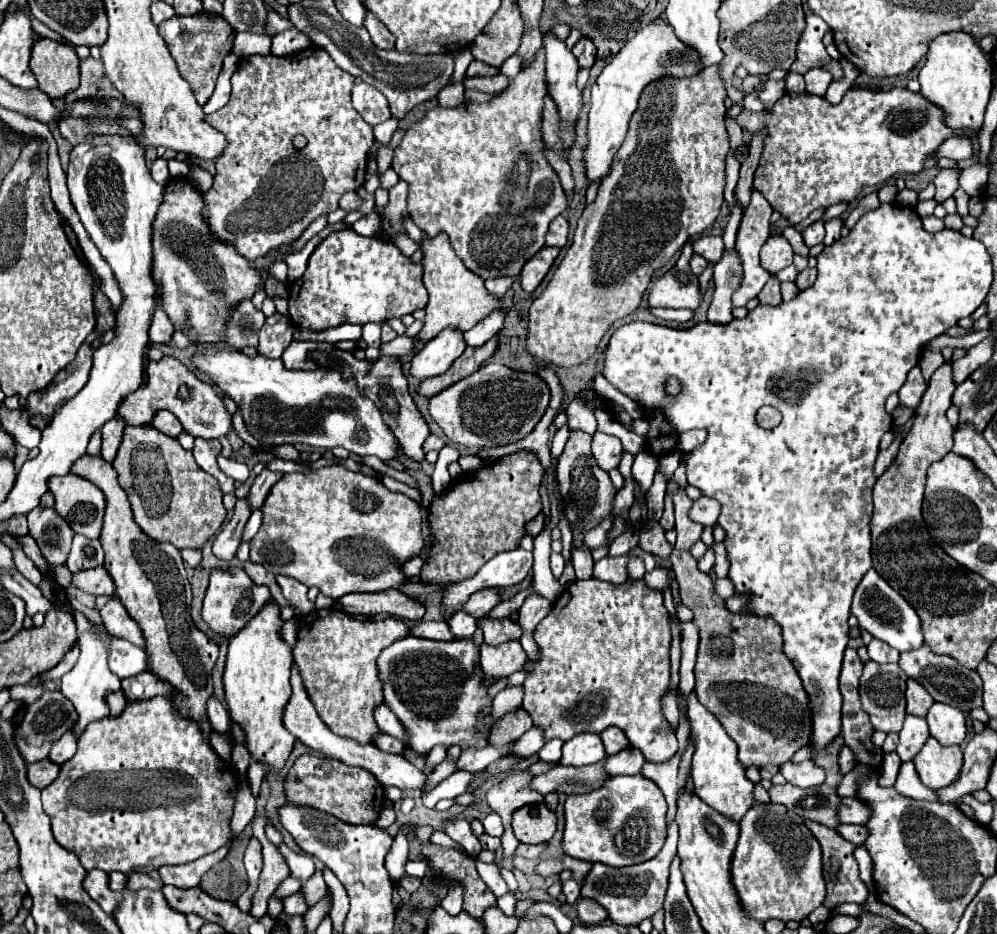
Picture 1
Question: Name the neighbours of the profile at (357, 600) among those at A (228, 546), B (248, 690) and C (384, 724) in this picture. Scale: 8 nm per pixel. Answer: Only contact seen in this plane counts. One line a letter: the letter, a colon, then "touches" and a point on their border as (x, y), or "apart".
A: apart
B: apart
C: apart

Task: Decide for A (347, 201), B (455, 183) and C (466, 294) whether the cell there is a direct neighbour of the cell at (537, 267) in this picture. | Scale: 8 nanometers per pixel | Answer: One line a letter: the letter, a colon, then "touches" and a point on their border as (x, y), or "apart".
A: apart
B: touches (529, 260)
C: apart

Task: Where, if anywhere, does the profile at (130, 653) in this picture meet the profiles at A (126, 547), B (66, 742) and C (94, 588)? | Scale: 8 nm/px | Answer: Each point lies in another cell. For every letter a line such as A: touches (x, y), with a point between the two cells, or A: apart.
A: touches (147, 658)
B: apart
C: apart

